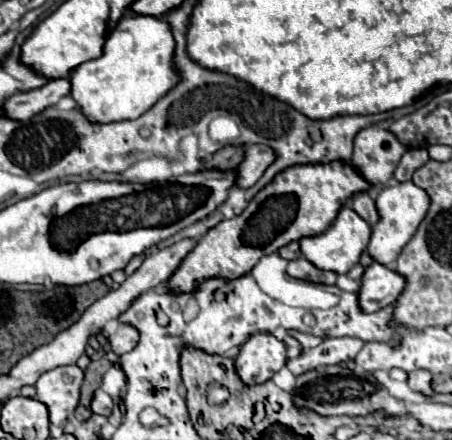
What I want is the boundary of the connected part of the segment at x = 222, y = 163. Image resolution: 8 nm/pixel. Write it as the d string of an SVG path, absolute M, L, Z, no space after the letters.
M224 146L220 148L208 162L204 162L204 168L218 168L218 170L232 170L244 160L244 146Z

